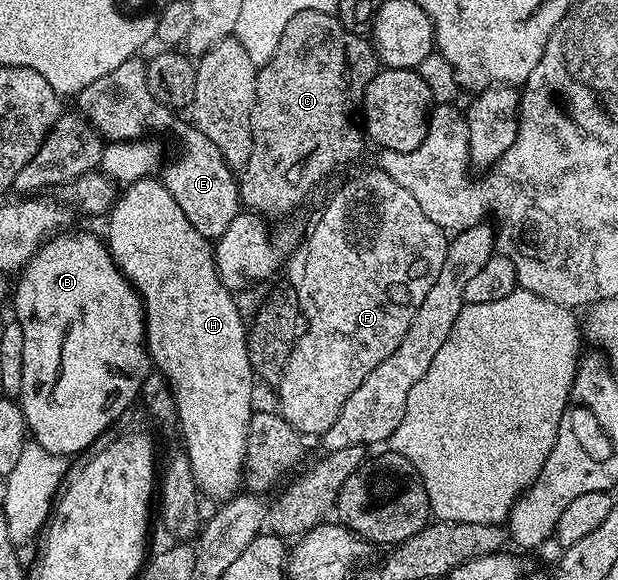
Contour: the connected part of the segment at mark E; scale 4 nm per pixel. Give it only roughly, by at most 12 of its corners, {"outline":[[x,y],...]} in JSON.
{"outline":[[196,128],[160,180],[200,235],[240,211],[236,173]]}

